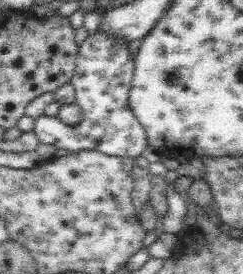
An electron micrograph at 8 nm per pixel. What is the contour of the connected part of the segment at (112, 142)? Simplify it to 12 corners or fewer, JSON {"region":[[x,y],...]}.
{"region":[[129,40],[79,45],[76,126],[34,120],[40,143],[136,159],[148,145],[128,96]]}

